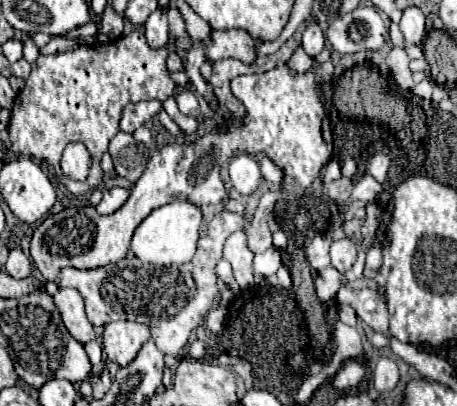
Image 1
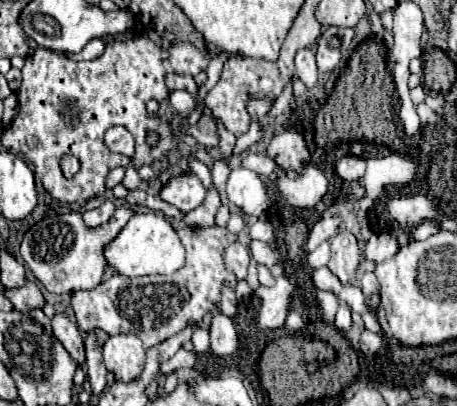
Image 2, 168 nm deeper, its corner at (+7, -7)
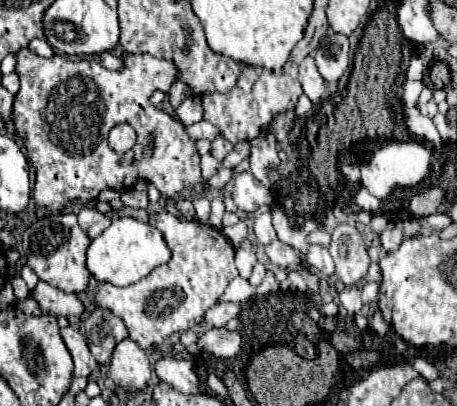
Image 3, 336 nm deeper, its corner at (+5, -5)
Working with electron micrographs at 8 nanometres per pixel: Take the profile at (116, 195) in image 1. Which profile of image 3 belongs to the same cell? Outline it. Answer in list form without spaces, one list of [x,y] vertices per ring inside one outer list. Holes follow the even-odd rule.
[[[81,208],[81,212],[77,214],[77,220],[79,220],[79,226],[83,228],[83,232],[93,240],[97,238],[109,224],[109,216],[101,214],[97,208]]]

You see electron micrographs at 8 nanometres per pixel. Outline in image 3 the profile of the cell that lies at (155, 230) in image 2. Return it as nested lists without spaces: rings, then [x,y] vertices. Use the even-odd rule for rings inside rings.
[[[113,218],[111,226],[103,230],[101,236],[97,236],[89,248],[87,248],[87,270],[91,276],[99,282],[109,282],[115,286],[129,286],[145,278],[153,268],[161,266],[171,258],[171,252],[167,250],[167,244],[163,242],[163,236],[153,226],[139,222],[135,218]]]

